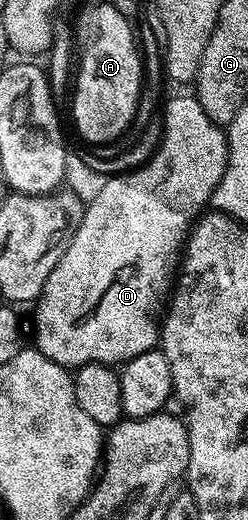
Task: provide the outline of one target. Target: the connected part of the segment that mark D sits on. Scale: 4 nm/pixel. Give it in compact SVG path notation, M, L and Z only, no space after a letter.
M197 96L174 97L167 105L165 102L160 124L162 146L138 168L107 176L98 194L83 208L80 223L33 306L33 344L45 357L71 371L88 363L121 367L159 344L160 314L171 296L186 238L192 223L210 205L210 196L226 170L230 150L227 130L204 115Z

